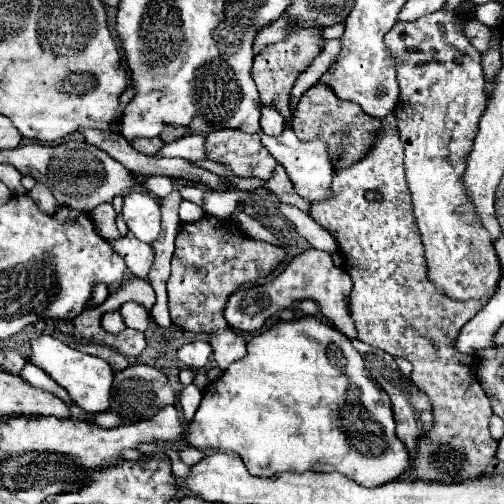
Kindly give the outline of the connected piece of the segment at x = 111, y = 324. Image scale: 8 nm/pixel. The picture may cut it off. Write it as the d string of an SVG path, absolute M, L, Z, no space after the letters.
M117 310L115 312L105 312L101 316L101 326L103 326L105 332L111 332L111 334L119 334L126 328L123 318Z

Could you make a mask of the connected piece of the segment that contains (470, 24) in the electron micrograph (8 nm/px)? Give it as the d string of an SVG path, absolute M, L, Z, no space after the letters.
M467 20L463 24L463 34L467 36L467 40L479 50L485 52L489 50L489 44L493 40L493 28L487 28L485 24L481 24L479 20Z

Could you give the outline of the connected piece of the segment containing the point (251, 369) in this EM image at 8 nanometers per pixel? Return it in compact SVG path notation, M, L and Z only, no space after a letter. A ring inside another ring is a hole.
M291 320L291 322L277 322L271 330L263 332L257 338L251 338L247 342L247 354L233 362L221 376L219 380L215 380L215 384L211 382L205 392L203 392L203 400L199 410L195 412L195 418L187 424L187 432L183 436L183 442L191 448L197 450L209 450L209 448L217 448L217 450L227 450L227 452L235 452L241 456L241 460L245 462L247 470L253 476L275 476L281 472L341 472L349 478L353 478L357 484L361 486L381 486L387 482L397 480L403 472L407 472L407 468L411 468L409 464L409 454L405 444L401 444L401 440L395 434L395 418L393 418L393 410L391 410L391 400L387 398L387 394L377 386L377 382L373 380L373 376L369 374L369 370L365 368L365 362L361 358L361 354L353 348L351 340L341 334L339 330L335 330L333 326L323 324L321 320ZM347 406L359 406L367 412L367 418L341 418L341 410Z

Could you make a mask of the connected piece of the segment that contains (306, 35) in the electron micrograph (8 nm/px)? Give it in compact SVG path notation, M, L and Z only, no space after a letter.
M299 24L293 26L291 36L281 44L271 44L271 48L263 50L255 56L251 78L257 84L261 104L273 104L285 118L289 116L289 92L297 80L297 76L313 62L313 58L321 52L321 30L319 28L301 28Z

